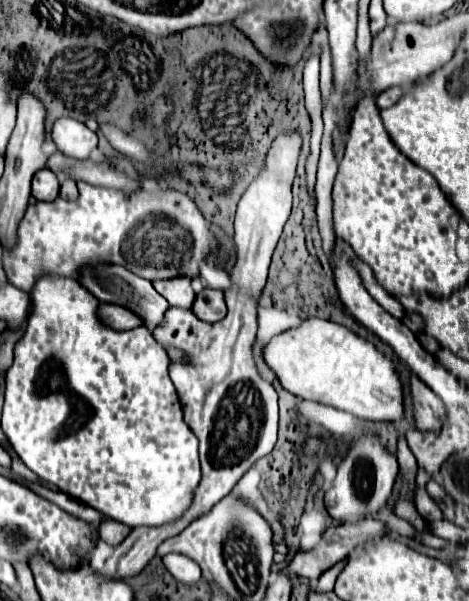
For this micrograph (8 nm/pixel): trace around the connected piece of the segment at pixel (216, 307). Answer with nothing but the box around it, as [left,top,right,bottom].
[192,288,226,322]

